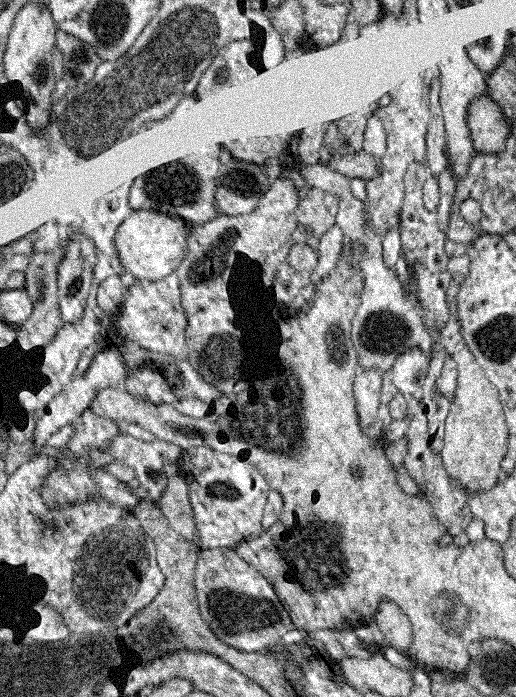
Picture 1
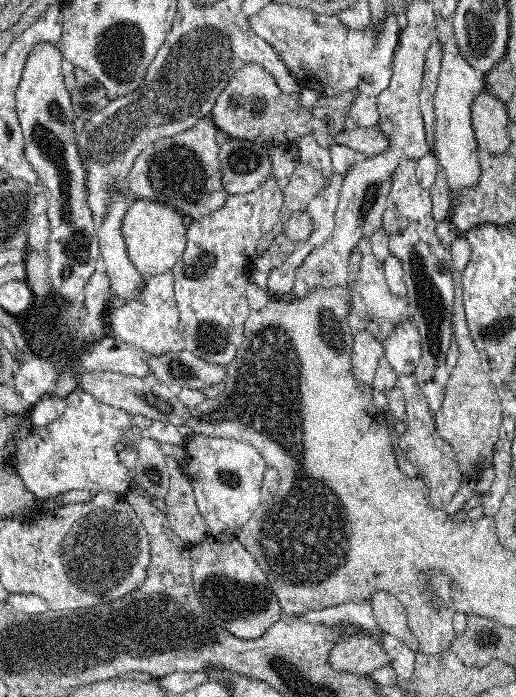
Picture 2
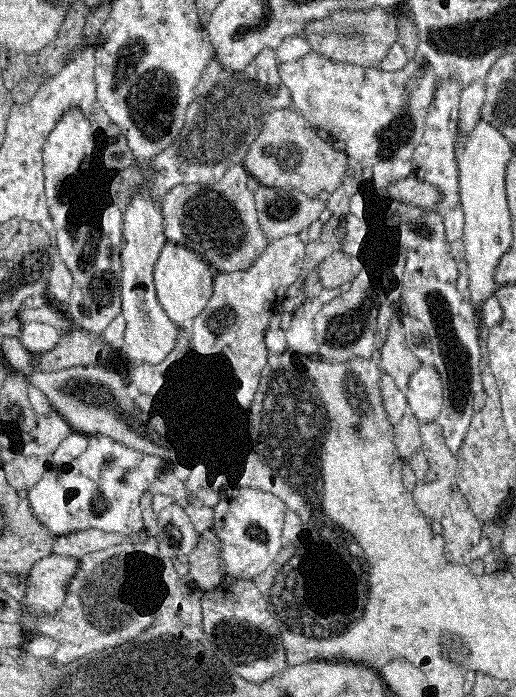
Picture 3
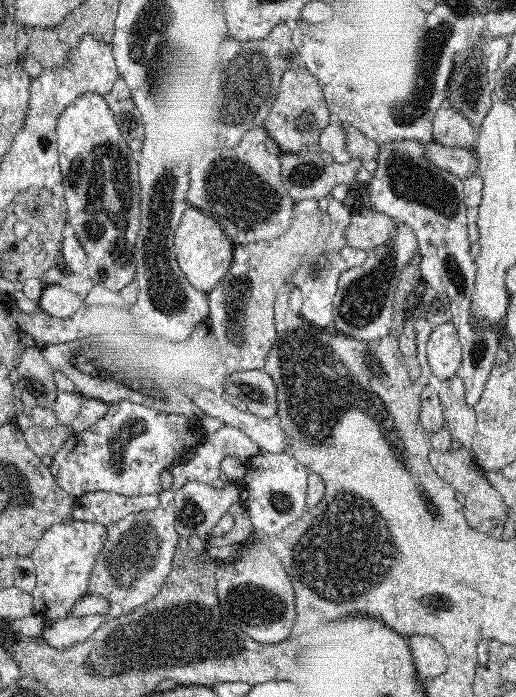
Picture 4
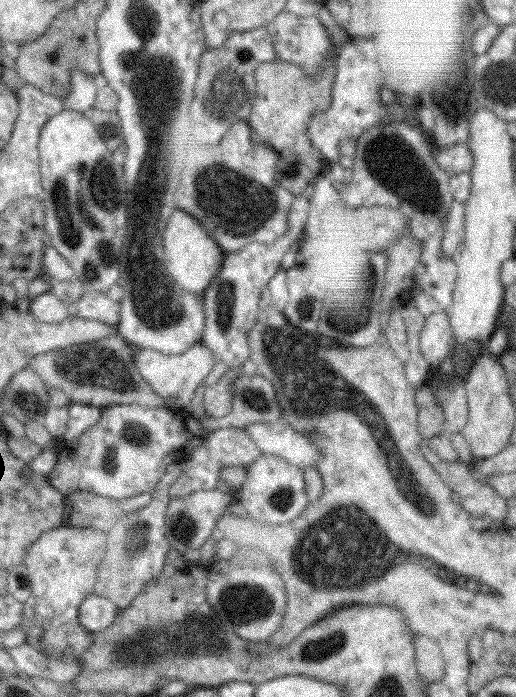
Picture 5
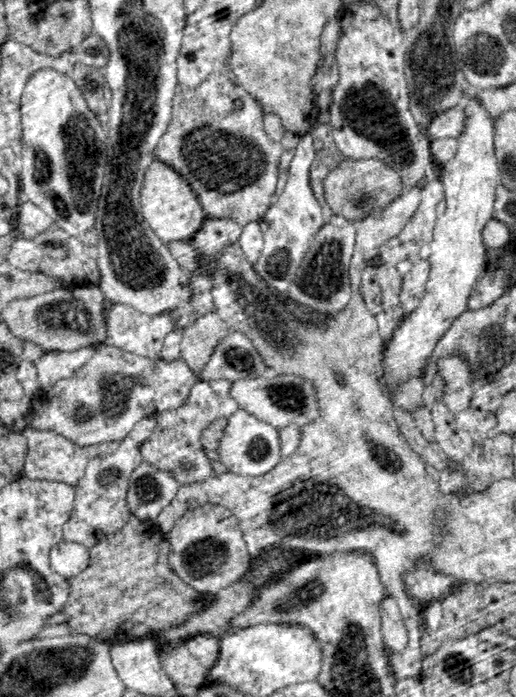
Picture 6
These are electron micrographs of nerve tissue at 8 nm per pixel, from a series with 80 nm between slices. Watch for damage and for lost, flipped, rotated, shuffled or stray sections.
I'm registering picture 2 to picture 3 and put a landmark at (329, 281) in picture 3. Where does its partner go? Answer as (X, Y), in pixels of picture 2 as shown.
(306, 232)

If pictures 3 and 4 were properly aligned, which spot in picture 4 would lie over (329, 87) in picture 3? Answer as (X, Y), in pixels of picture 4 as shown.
(344, 50)

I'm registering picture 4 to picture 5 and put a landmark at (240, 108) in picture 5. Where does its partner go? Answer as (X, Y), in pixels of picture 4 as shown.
(260, 109)

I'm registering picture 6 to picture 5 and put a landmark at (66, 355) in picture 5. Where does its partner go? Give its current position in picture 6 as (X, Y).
(37, 300)

